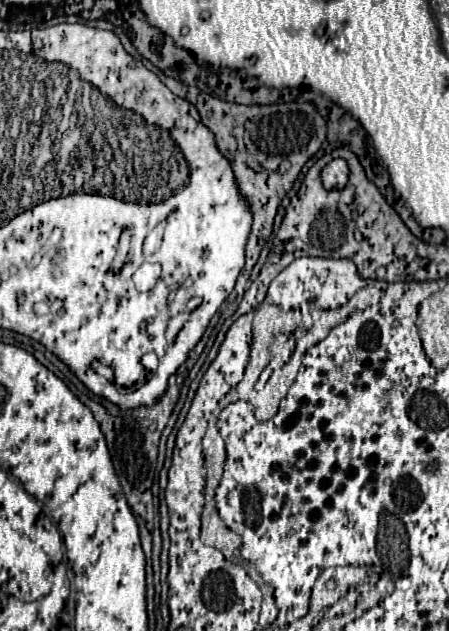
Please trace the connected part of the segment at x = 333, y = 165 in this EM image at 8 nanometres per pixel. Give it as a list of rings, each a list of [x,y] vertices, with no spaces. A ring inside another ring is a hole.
[[[332,159],[322,169],[322,185],[326,189],[342,189],[348,183],[348,165],[344,159]]]

